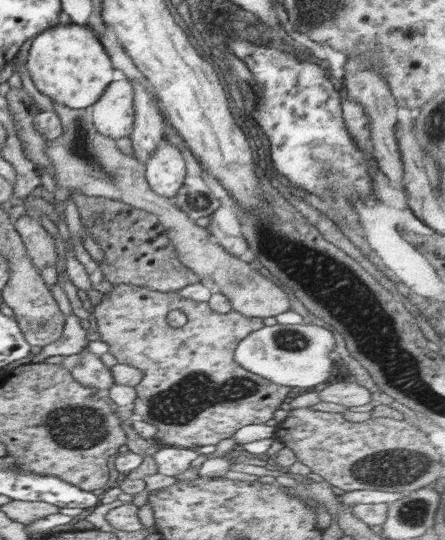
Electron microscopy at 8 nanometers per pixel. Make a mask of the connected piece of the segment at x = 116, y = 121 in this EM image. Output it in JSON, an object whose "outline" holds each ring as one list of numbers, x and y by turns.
{"outline":[[128,78,111,82,90,108,97,130,117,140,130,136,134,128,134,93]]}

